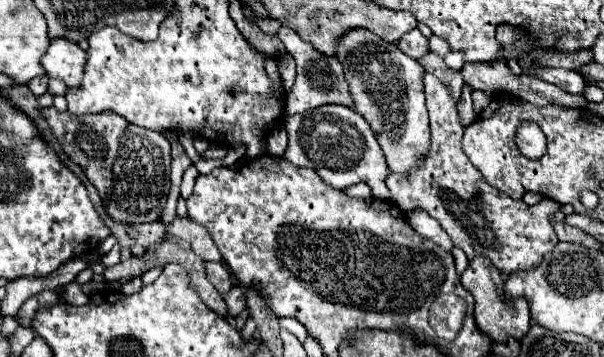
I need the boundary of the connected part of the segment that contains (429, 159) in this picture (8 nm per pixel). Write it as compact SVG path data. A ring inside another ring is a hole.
M426 73L424 92L432 128L430 154L420 164L420 168L410 170L408 176L388 176L386 186L394 202L406 212L424 208L440 222L440 226L452 238L454 246L462 248L468 258L482 254L490 258L492 264L504 274L538 266L544 254L548 254L558 242L550 218L560 206L546 198L534 206L528 206L524 200L512 200L500 190L494 190L462 150L464 128L458 122L456 102L452 100L448 88L436 76Z

